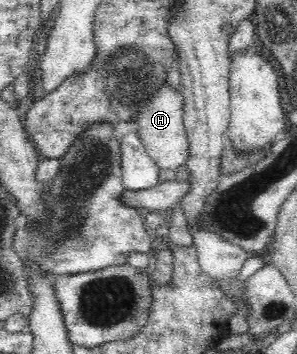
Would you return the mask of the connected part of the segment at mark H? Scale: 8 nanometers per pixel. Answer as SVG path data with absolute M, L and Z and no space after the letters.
M169 84L159 87L151 99L144 101L135 115L140 141L160 170L175 170L188 160L188 137L184 128L184 97Z

